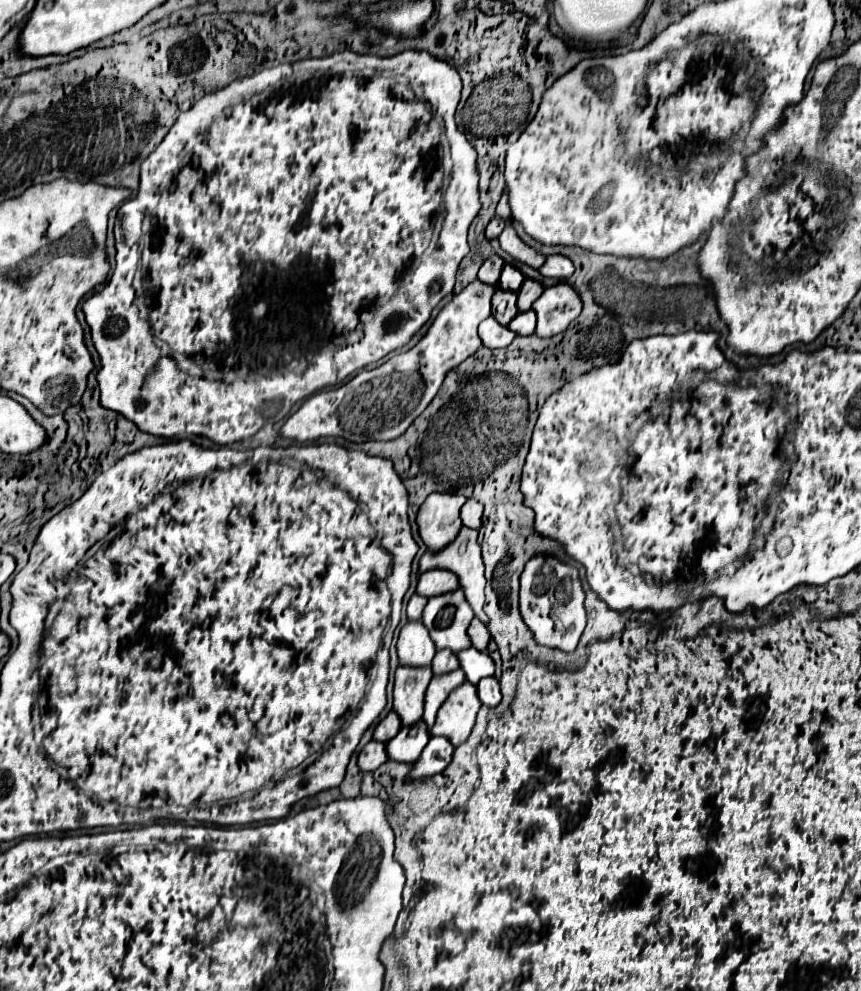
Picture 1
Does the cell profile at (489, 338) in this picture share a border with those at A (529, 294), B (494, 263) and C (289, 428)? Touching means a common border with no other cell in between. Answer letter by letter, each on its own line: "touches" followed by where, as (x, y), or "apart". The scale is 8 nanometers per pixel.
A: apart
B: apart
C: touches (477, 329)

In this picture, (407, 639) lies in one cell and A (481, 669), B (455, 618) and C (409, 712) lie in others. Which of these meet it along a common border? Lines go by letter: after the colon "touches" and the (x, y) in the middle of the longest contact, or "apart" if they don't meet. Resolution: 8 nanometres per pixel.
A: apart
B: touches (429, 634)
C: touches (414, 666)

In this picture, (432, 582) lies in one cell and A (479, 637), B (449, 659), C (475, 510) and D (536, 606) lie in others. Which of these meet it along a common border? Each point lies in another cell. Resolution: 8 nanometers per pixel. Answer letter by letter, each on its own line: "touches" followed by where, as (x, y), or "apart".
A: apart
B: apart
C: apart
D: apart

